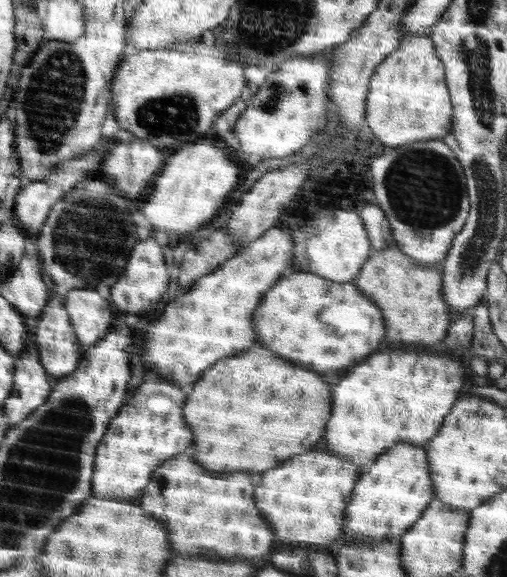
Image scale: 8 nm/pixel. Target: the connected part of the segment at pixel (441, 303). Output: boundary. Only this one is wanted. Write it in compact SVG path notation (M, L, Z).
M394 244L373 252L364 263L353 282L384 311L387 324L384 348L431 346L444 339L454 318L452 306L443 295L443 275L443 263L431 267L413 262L411 256Z

